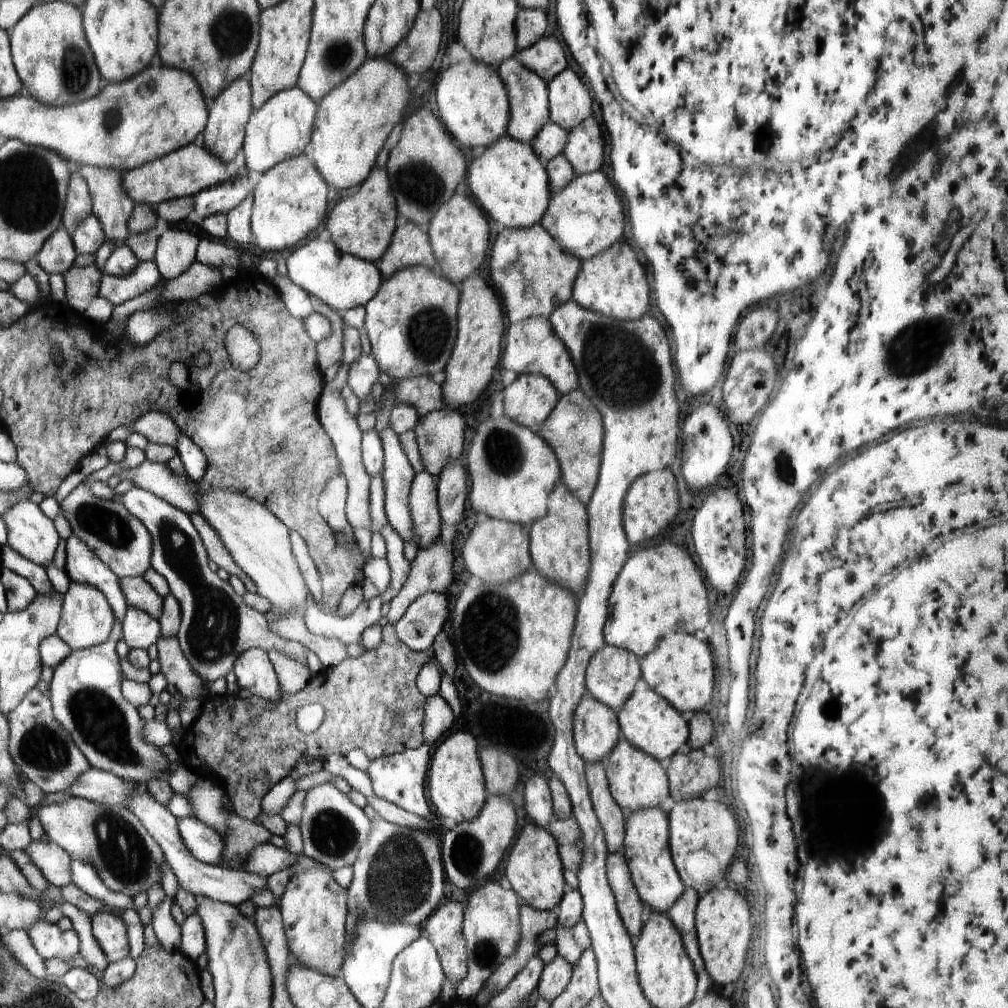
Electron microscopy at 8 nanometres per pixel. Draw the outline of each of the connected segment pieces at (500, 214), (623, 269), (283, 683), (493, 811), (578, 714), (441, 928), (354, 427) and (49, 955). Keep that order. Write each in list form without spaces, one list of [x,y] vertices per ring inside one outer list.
[[[504,134],[488,146],[484,154],[474,153],[467,170],[470,192],[492,220],[508,228],[530,228],[538,224],[552,200],[548,173],[530,143],[514,140]]]
[[[622,240],[593,258],[582,261],[582,268],[574,280],[572,299],[586,310],[616,320],[638,320],[648,312],[650,306],[647,277],[630,246]]]
[[[276,650],[267,652],[267,654],[283,694],[296,694],[308,684],[311,675],[307,667],[296,664],[296,660],[292,660]]]
[[[504,795],[488,796],[485,806],[474,820],[458,822],[452,830],[446,830],[444,838],[440,840],[440,856],[445,877],[448,876],[450,882],[462,890],[473,890],[500,866],[500,860],[512,844],[515,832],[516,811],[509,798]]]
[[[585,692],[573,715],[573,740],[578,755],[583,759],[585,765],[604,763],[604,758],[608,757],[617,746],[621,737],[620,733],[617,715],[604,704],[593,700],[593,697]]]
[[[442,902],[422,925],[438,954],[442,970],[452,986],[458,986],[467,972],[467,950],[462,934],[464,903]]]
[[[325,387],[321,392],[321,398],[318,404],[318,415],[324,432],[328,434],[335,450],[336,458],[340,462],[341,474],[347,483],[348,495],[347,504],[345,509],[346,518],[348,523],[353,528],[369,528],[370,526],[370,476],[364,469],[361,458],[361,441],[362,433],[357,424],[355,417],[350,416],[346,410],[346,404],[340,391],[336,388]]]
[[[40,919],[27,934],[43,960],[70,962],[79,953],[80,942],[76,932],[64,932],[56,924],[48,924]]]

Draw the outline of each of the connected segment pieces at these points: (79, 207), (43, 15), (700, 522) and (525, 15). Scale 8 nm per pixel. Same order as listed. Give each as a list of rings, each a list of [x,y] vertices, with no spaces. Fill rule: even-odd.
[[[75,169],[70,176],[69,196],[66,198],[65,216],[62,216],[63,228],[72,235],[76,226],[90,214],[93,212],[88,186]]]
[[[54,1],[54,2],[38,2],[37,5],[35,5],[19,22],[18,24],[16,24],[16,26],[14,26],[14,28],[12,28],[12,34],[10,34],[10,45],[13,48],[13,58],[14,58],[14,66],[16,66],[16,72],[20,72],[20,80],[22,80],[22,84],[24,84],[24,86],[26,86],[26,88],[28,89],[28,91],[30,91],[30,94],[32,95],[32,97],[36,100],[42,101],[42,102],[48,102],[48,105],[50,106],[55,106],[55,107],[61,107],[61,106],[68,106],[68,105],[72,105],[72,104],[80,104],[80,102],[84,102],[84,100],[88,100],[90,98],[94,98],[96,97],[96,94],[98,94],[98,92],[100,92],[100,80],[102,80],[102,78],[100,78],[100,70],[97,68],[97,62],[96,62],[96,58],[93,56],[93,52],[92,49],[90,48],[89,42],[86,40],[85,37],[85,30],[84,30],[84,21],[82,20],[82,15],[80,12],[80,8],[78,8],[77,6],[74,6],[68,2],[62,2],[62,1]],[[50,66],[52,66],[52,68],[54,68],[54,70],[56,70],[56,76],[58,76],[58,78],[60,78],[60,102],[58,102],[58,104],[50,104],[50,102],[54,102],[54,100],[50,100],[50,98],[42,98],[42,94],[38,94],[38,92],[42,92],[42,90],[44,90],[44,88],[40,88],[40,90],[38,90],[38,86],[36,86],[36,84],[34,84],[34,80],[36,80],[36,78],[40,78],[40,80],[42,80],[42,76],[40,76],[40,74],[34,74],[34,72],[38,72],[38,70],[40,70],[40,68],[42,68],[42,70],[50,70]]]
[[[714,488],[706,496],[704,504],[694,516],[692,522],[692,538],[694,538],[694,548],[700,558],[700,566],[708,578],[708,582],[716,588],[718,594],[722,596],[732,596],[736,590],[746,558],[748,558],[748,544],[746,544],[746,522],[742,514],[742,506],[736,496],[732,496],[728,490]]]
[[[519,6],[515,22],[516,53],[527,49],[546,36],[549,27],[545,11]]]

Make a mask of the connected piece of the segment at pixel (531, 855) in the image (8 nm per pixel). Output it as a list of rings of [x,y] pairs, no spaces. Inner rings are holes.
[[[526,824],[510,852],[505,876],[512,890],[527,906],[535,910],[551,911],[558,907],[566,890],[563,865],[554,836],[536,824]]]

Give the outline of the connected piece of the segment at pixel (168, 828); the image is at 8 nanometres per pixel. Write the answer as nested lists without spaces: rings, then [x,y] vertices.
[[[135,784],[132,798],[128,800],[129,812],[142,822],[142,825],[149,830],[149,834],[160,846],[164,859],[171,868],[178,880],[178,885],[182,890],[188,890],[198,898],[208,898],[214,901],[224,902],[233,906],[238,906],[254,896],[256,890],[266,888],[266,876],[260,876],[256,872],[246,872],[242,869],[230,869],[223,866],[212,866],[199,862],[190,854],[190,850],[182,843],[180,832],[178,832],[178,820],[168,811],[165,802],[155,799],[150,794],[144,784]]]

